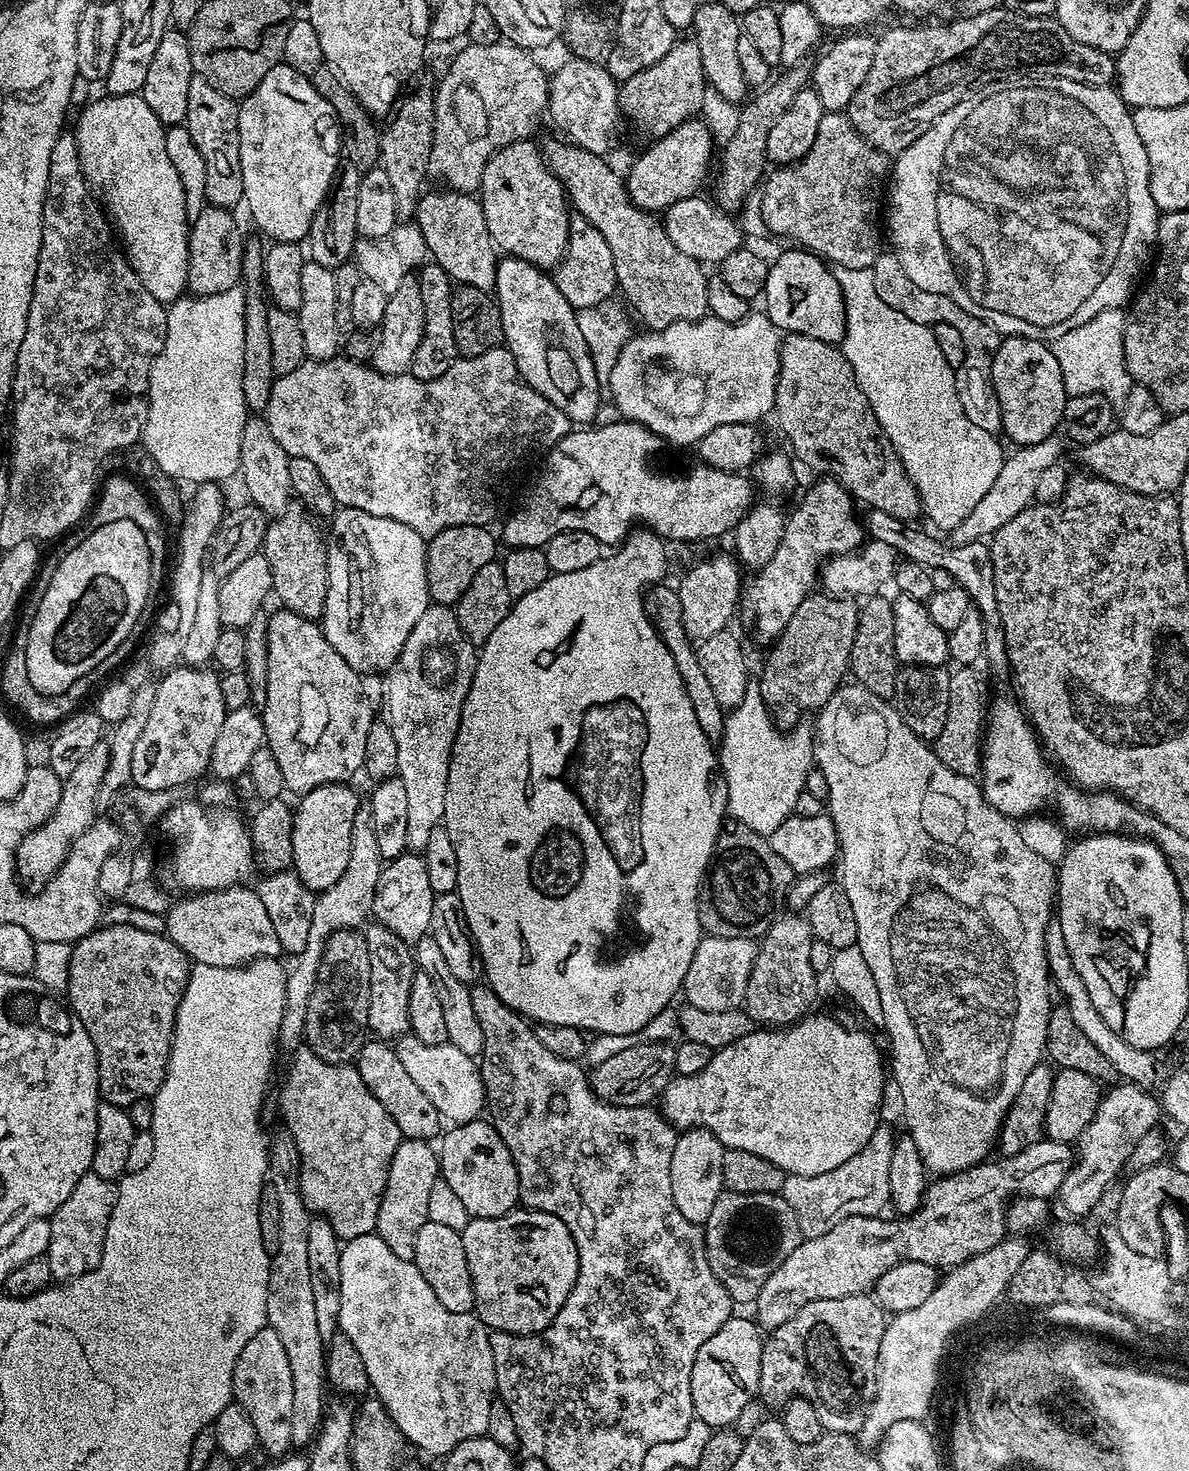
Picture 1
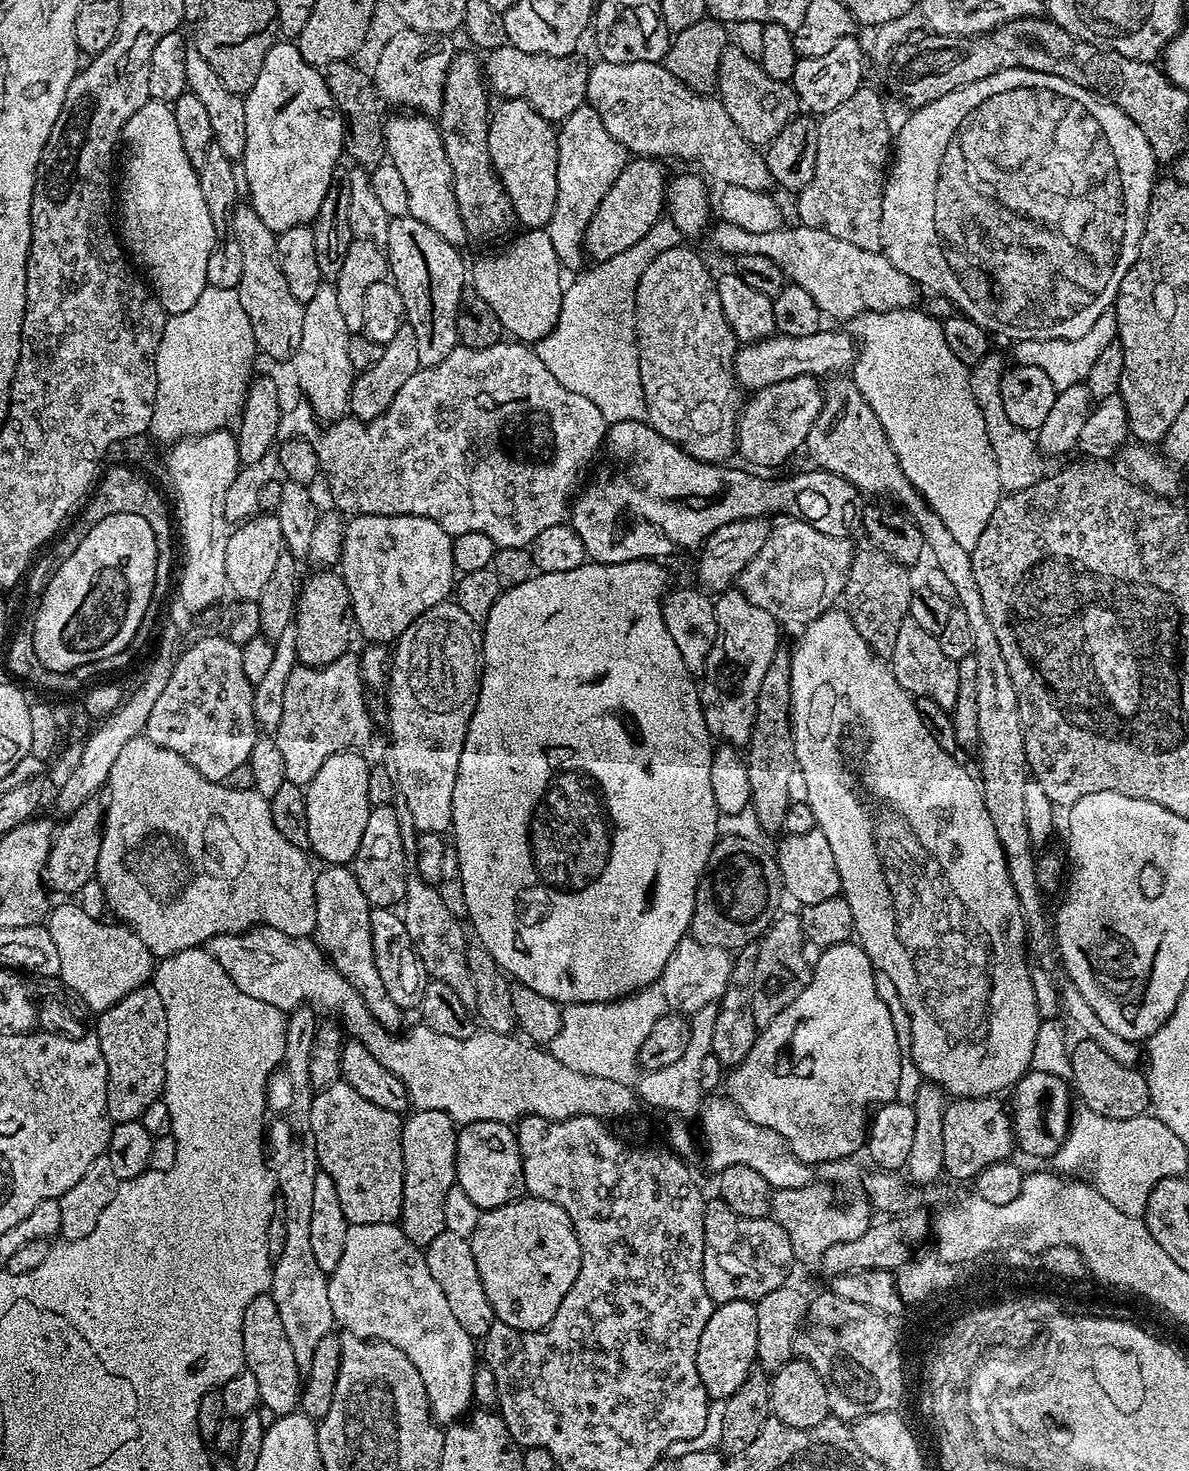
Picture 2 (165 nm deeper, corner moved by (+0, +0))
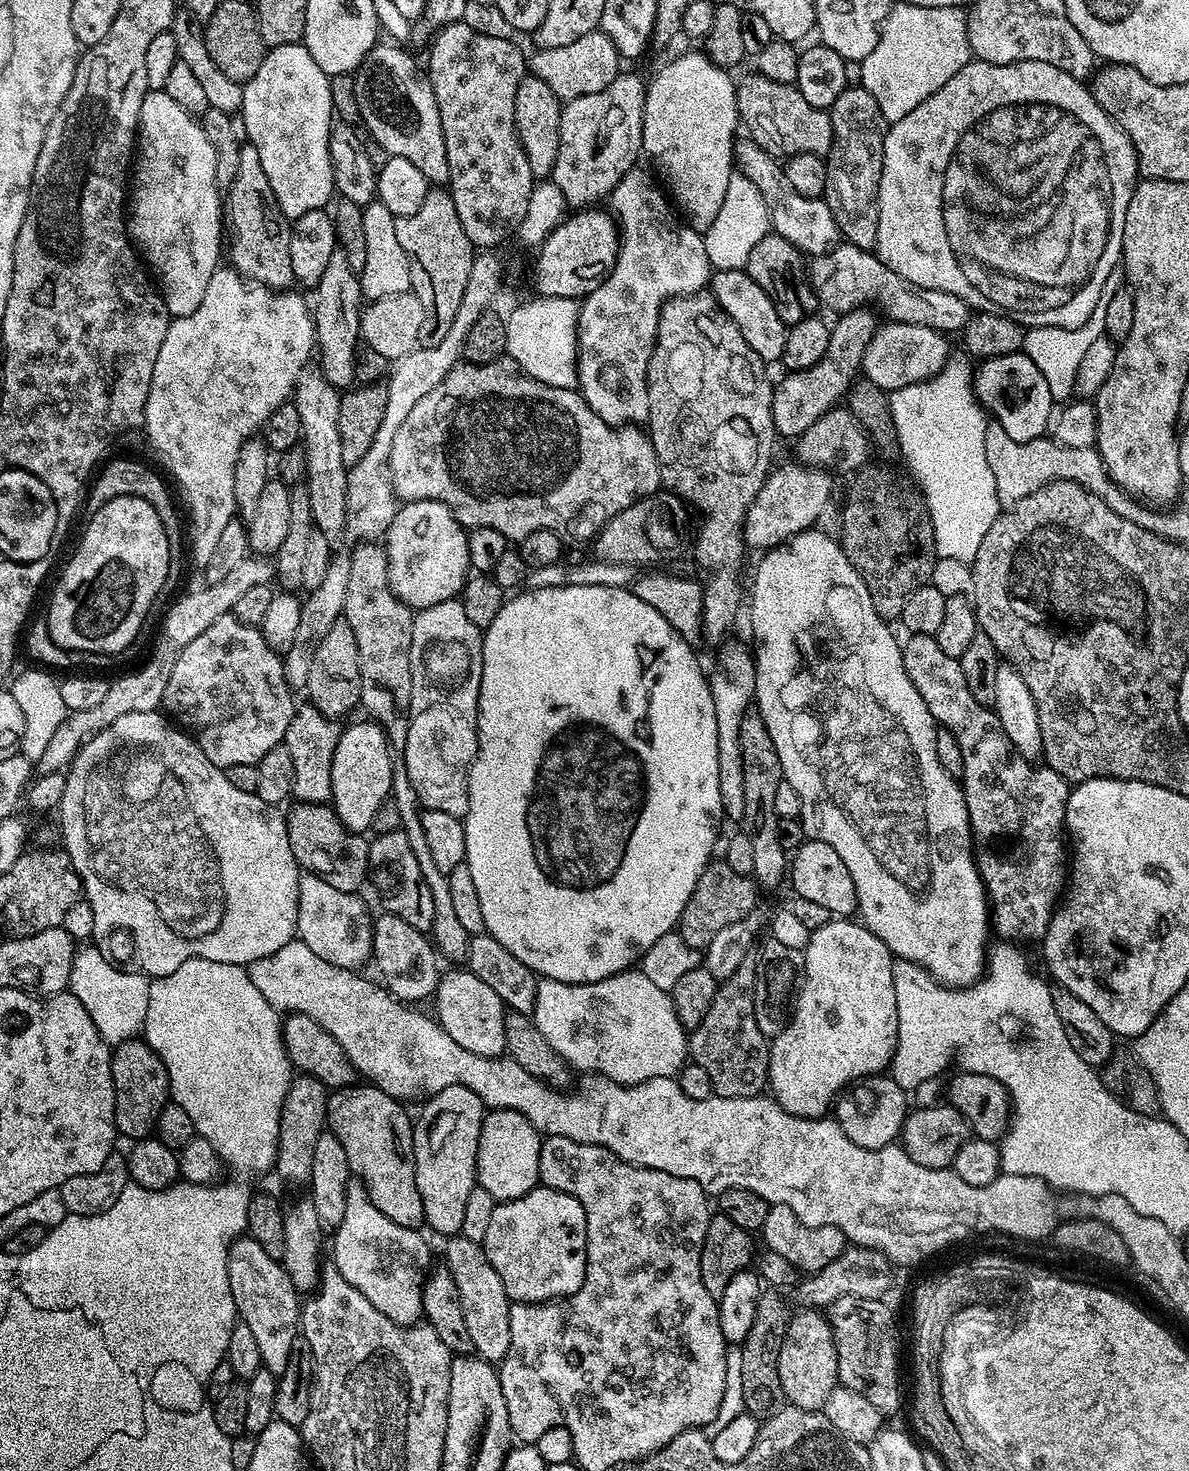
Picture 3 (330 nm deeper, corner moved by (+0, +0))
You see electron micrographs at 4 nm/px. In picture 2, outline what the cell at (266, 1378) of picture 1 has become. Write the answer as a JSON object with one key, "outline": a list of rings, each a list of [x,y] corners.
{"outline":[[[271,1295],[256,1296],[250,1306],[246,1306],[246,1318],[242,1318],[242,1342],[244,1343],[244,1362],[246,1371],[254,1374],[258,1382],[260,1403],[272,1411],[273,1417],[285,1416],[297,1411],[300,1403],[300,1389],[302,1387],[302,1373],[298,1370],[298,1362],[294,1362],[294,1350],[286,1338],[286,1329],[282,1326],[282,1318],[278,1316],[278,1306],[272,1301]]]}

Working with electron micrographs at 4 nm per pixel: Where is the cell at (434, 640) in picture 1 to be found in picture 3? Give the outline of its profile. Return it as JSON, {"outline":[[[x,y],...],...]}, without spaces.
{"outline":[[[459,599],[438,602],[438,606],[421,608],[413,615],[410,634],[410,678],[412,697],[406,746],[403,750],[406,774],[421,805],[430,810],[463,817],[468,812],[468,772],[476,757],[476,707],[482,686],[484,638],[482,629],[466,618]]]}

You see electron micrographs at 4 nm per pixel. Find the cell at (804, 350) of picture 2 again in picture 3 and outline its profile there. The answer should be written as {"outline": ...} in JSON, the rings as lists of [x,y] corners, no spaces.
{"outline":[[[881,323],[874,338],[870,338],[870,346],[866,346],[860,363],[863,375],[885,392],[890,394],[894,390],[902,390],[902,386],[928,380],[948,364],[949,337],[945,333],[930,326],[885,323]]]}

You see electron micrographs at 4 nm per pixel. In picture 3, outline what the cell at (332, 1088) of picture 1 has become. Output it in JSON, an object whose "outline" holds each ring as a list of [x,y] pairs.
{"outline":[[[356,1082],[347,1088],[337,1088],[328,1097],[327,1127],[342,1142],[342,1150],[346,1150],[346,1158],[350,1162],[353,1177],[364,1184],[368,1200],[390,1222],[398,1222],[398,1226],[419,1229],[424,1224],[422,1197],[418,1195],[418,1182],[414,1182],[414,1142],[412,1141],[413,1117],[403,1103],[396,1097],[386,1094],[367,1082]]]}

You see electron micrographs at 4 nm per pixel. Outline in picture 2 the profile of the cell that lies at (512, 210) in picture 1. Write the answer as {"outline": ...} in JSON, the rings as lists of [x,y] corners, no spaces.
{"outline":[[[504,98],[499,103],[491,109],[488,122],[490,162],[510,198],[517,221],[524,223],[525,229],[544,228],[558,198],[557,129],[530,102]]]}

